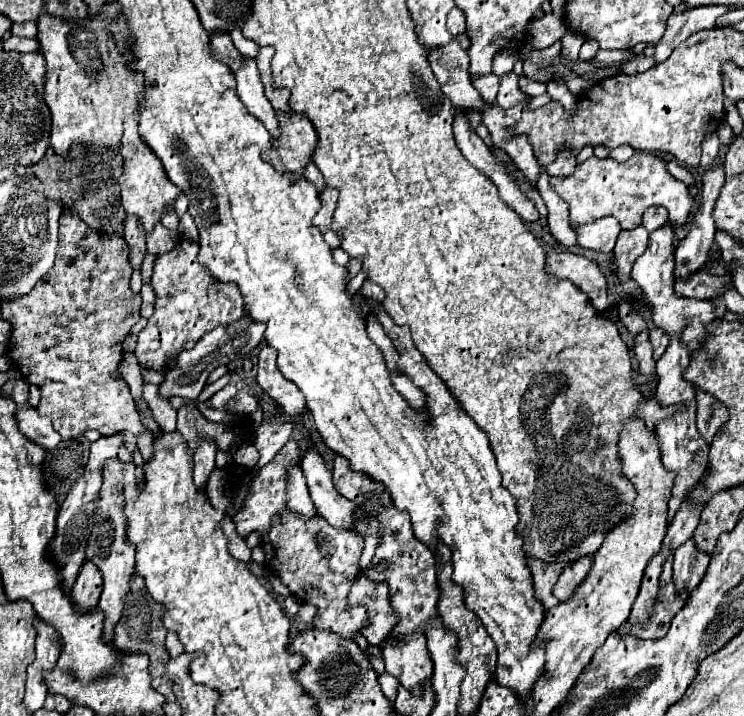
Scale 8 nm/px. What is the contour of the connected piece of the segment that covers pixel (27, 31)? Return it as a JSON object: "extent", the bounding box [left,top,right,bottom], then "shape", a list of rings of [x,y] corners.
{"extent":[11,21,37,37],"shape":[[[33,21],[14,23],[11,30],[12,35],[17,35],[17,37],[35,37],[37,35],[37,25]]]}

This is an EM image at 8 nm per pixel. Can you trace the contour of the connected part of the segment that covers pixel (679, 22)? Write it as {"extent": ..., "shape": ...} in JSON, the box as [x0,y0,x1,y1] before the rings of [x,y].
{"extent":[655,5,727,63],"shape":[[[725,5],[719,7],[693,7],[683,13],[673,13],[667,19],[667,31],[661,37],[661,41],[655,45],[655,59],[657,63],[663,63],[673,49],[683,43],[689,35],[703,31],[703,29],[713,29],[717,17],[727,13]]]}

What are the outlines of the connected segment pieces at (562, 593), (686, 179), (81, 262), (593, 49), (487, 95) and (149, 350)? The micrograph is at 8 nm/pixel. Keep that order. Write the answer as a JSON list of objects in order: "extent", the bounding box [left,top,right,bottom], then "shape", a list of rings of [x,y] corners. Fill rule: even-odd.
[{"extent":[553,555,591,601],"shape":[[[585,555],[585,557],[581,557],[581,559],[577,559],[575,563],[567,565],[567,567],[563,569],[563,573],[559,575],[559,581],[557,581],[555,587],[553,587],[553,595],[555,595],[559,601],[567,599],[567,597],[579,587],[579,583],[583,581],[587,569],[591,569],[591,555]]]},{"extent":[667,161,695,187],"shape":[[[671,161],[671,163],[667,163],[667,169],[671,171],[671,175],[673,175],[675,179],[683,181],[687,187],[695,185],[695,177],[693,177],[693,173],[691,173],[687,167],[683,167],[683,165],[679,165],[679,163]]]},{"extent":[1,213,143,437],"shape":[[[63,213],[59,219],[59,245],[55,265],[37,281],[37,285],[13,301],[1,301],[1,317],[13,325],[7,343],[7,357],[13,367],[31,383],[41,389],[39,413],[53,419],[55,431],[63,437],[77,437],[85,429],[97,429],[101,435],[119,431],[141,433],[143,423],[135,409],[135,401],[127,385],[119,385],[115,377],[117,365],[123,359],[123,341],[131,327],[141,319],[141,295],[129,289],[131,279],[129,245],[121,235],[103,235],[83,223],[73,213]]]},{"extent":[579,41,599,61],"shape":[[[585,41],[583,47],[581,47],[581,51],[579,51],[579,59],[581,59],[581,61],[591,61],[597,51],[599,51],[599,43],[595,43],[595,41]]]},{"extent":[471,73,499,103],"shape":[[[487,73],[487,75],[473,75],[471,83],[475,85],[475,89],[479,89],[481,97],[487,103],[495,103],[495,95],[499,91],[499,77],[495,73]]]},{"extent":[135,237,243,371],"shape":[[[179,237],[175,247],[157,257],[151,285],[155,289],[155,313],[147,321],[145,329],[139,333],[135,355],[143,365],[159,371],[169,357],[181,353],[187,341],[199,341],[205,333],[221,323],[231,323],[243,317],[243,297],[233,283],[217,281],[209,269],[205,269],[199,259],[199,245],[189,237]]]}]

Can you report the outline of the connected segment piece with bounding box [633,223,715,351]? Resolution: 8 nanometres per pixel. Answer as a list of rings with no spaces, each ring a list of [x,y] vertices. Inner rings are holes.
[[[665,223],[657,231],[649,233],[647,251],[633,265],[633,279],[643,289],[645,301],[649,303],[651,319],[657,327],[661,327],[669,337],[681,337],[681,341],[689,347],[689,351],[697,349],[703,343],[705,327],[715,319],[715,303],[707,299],[683,299],[673,291],[675,283],[675,231],[671,223]]]

